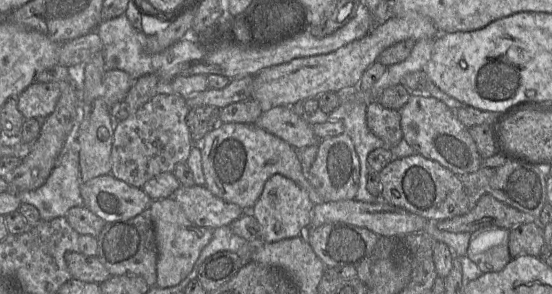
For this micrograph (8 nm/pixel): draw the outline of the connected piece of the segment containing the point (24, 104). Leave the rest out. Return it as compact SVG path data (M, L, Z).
M34 81L18 95L17 106L25 119L44 120L54 111L59 97L59 82Z

